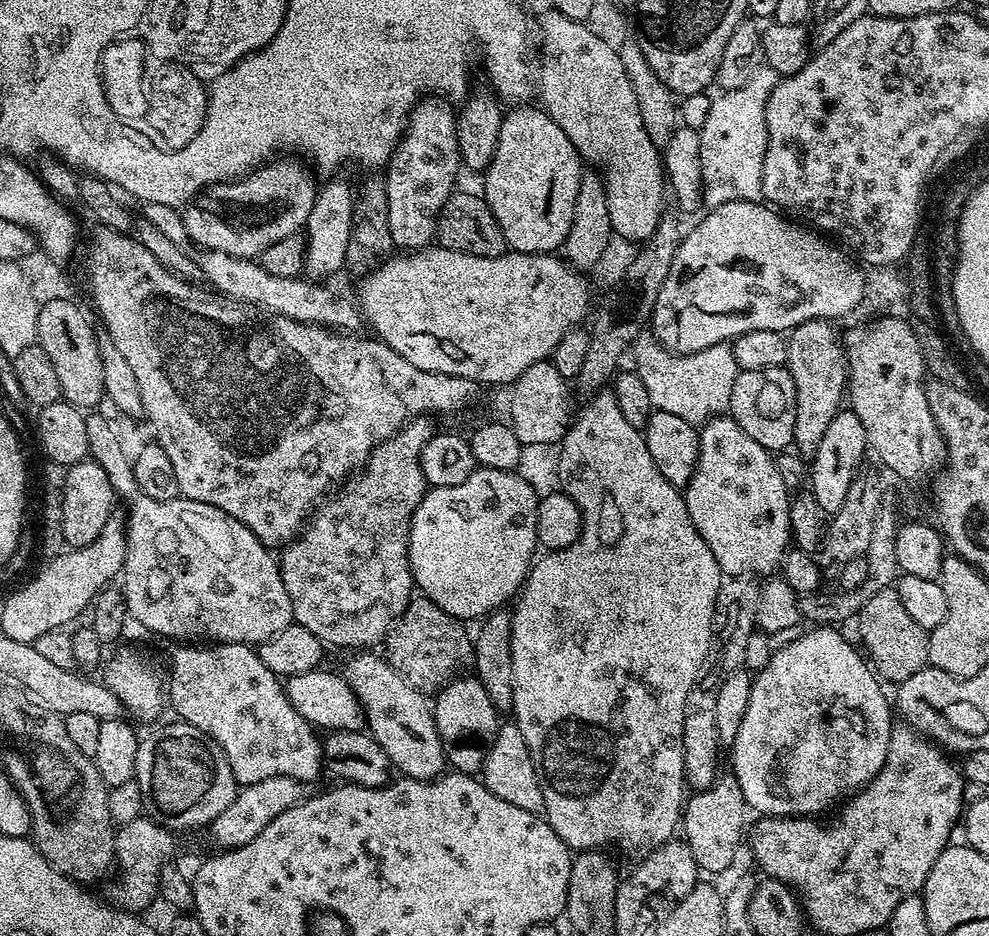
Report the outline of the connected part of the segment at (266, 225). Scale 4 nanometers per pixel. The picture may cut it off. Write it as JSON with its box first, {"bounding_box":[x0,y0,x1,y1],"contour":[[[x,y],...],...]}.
{"bounding_box":[183,158,318,258],"contour":[[[273,158],[235,180],[209,184],[183,209],[189,241],[210,252],[259,258],[274,242],[297,235],[307,225],[318,191],[313,169],[299,162],[304,163]]]}

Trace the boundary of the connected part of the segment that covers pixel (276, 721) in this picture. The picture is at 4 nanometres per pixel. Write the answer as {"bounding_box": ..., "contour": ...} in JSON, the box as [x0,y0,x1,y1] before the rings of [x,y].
{"bounding_box":[166,642,322,786],"contour":[[[184,642],[172,652],[172,677],[166,680],[166,696],[170,701],[172,699],[172,708],[177,712],[179,719],[183,723],[194,726],[198,730],[202,730],[202,734],[206,734],[214,742],[218,742],[218,746],[226,754],[226,758],[230,762],[230,770],[234,774],[237,785],[247,786],[249,784],[257,784],[266,778],[278,778],[279,776],[289,776],[295,780],[303,780],[305,782],[313,782],[319,776],[322,776],[322,740],[318,735],[317,729],[310,722],[306,722],[306,718],[302,718],[302,714],[298,714],[298,710],[294,710],[294,706],[290,706],[290,698],[284,692],[284,684],[281,677],[275,676],[271,670],[262,662],[259,651],[250,644],[214,644],[211,642],[201,646],[196,642]]]}

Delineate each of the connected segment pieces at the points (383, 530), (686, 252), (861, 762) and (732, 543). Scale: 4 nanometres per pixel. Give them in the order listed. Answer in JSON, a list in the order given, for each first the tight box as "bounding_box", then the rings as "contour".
[{"bounding_box":[278,418,434,650],"contour":[[[428,418],[411,420],[411,422],[404,425],[400,431],[394,433],[390,439],[382,441],[382,443],[372,451],[370,458],[364,464],[363,468],[359,469],[351,478],[345,480],[339,490],[333,491],[331,495],[313,511],[300,535],[297,536],[295,540],[290,541],[289,544],[283,545],[282,551],[279,553],[278,563],[280,565],[280,573],[282,574],[282,582],[286,586],[286,594],[290,594],[292,619],[295,623],[306,626],[306,630],[310,630],[310,634],[314,634],[320,639],[321,645],[329,646],[328,644],[333,644],[336,648],[352,648],[348,650],[371,649],[383,641],[384,637],[388,634],[389,628],[396,623],[398,617],[406,610],[408,601],[413,599],[414,585],[412,582],[412,571],[408,565],[408,527],[410,526],[412,515],[418,506],[418,502],[422,502],[425,492],[427,492],[430,487],[422,474],[420,455],[422,454],[422,446],[426,446],[426,442],[434,435],[432,422],[433,421]]]},{"bounding_box":[650,200,865,356],"contour":[[[732,200],[717,203],[716,206],[717,208],[710,209],[708,213],[705,211],[699,217],[701,220],[693,228],[689,227],[685,231],[682,242],[674,254],[674,262],[670,262],[670,274],[666,274],[666,282],[662,282],[662,290],[658,290],[658,298],[652,307],[650,335],[667,352],[677,356],[689,356],[707,348],[727,345],[735,340],[737,336],[750,334],[750,330],[774,330],[775,332],[787,333],[789,330],[807,325],[809,322],[832,322],[828,320],[834,319],[835,316],[848,316],[863,300],[865,303],[865,269],[843,247],[837,246],[831,239],[825,238],[823,235],[817,234],[799,223],[793,222],[787,215],[781,214],[777,209],[760,200]]]},{"bounding_box":[730,626,894,818],"contour":[[[812,626],[808,629],[810,629],[809,632],[804,632],[801,634],[801,636],[794,637],[793,640],[789,642],[789,644],[784,644],[781,646],[781,648],[779,645],[779,647],[777,647],[775,651],[773,651],[770,662],[766,662],[766,666],[764,667],[764,669],[762,669],[762,671],[760,672],[755,673],[755,675],[751,677],[752,689],[750,689],[748,692],[748,701],[746,701],[744,704],[744,713],[742,713],[740,716],[740,725],[738,725],[736,728],[736,737],[734,737],[732,740],[732,768],[730,768],[731,775],[736,777],[738,786],[742,790],[742,798],[744,799],[745,805],[747,805],[747,807],[751,809],[751,811],[753,808],[753,810],[756,811],[756,814],[759,814],[760,816],[810,816],[813,818],[819,817],[821,815],[819,812],[826,811],[827,808],[835,802],[835,800],[840,800],[839,802],[847,801],[849,798],[855,796],[856,793],[860,791],[860,789],[867,786],[867,784],[870,783],[870,781],[873,780],[874,777],[876,777],[876,775],[878,774],[878,770],[882,770],[882,766],[886,762],[886,754],[890,750],[890,738],[892,737],[892,730],[894,727],[894,719],[892,720],[892,712],[894,716],[894,708],[893,705],[890,703],[889,693],[888,696],[886,693],[884,693],[883,686],[885,687],[885,685],[882,683],[881,677],[877,675],[871,663],[869,663],[869,661],[865,659],[865,657],[862,655],[861,649],[857,647],[855,643],[853,643],[854,645],[852,645],[851,642],[848,641],[842,633],[840,633],[840,630],[837,630],[835,627],[832,626]]]},{"bounding_box":[682,414,792,578],"contour":[[[728,414],[713,416],[699,434],[696,469],[682,490],[694,530],[710,546],[725,577],[768,578],[779,573],[792,544],[792,500],[773,453],[758,446]]]}]

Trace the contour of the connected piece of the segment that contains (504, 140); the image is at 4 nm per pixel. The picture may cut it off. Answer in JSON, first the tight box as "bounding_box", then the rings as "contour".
{"bounding_box":[482,106,582,254],"contour":[[[516,106],[513,112],[505,111],[501,122],[500,133],[497,138],[497,148],[494,150],[493,158],[488,167],[482,172],[484,177],[484,189],[482,195],[484,201],[490,206],[490,210],[494,214],[494,218],[498,222],[498,226],[502,226],[502,234],[504,235],[505,245],[514,252],[543,252],[545,254],[555,253],[557,250],[563,249],[564,239],[570,234],[570,226],[574,222],[574,206],[578,198],[578,190],[580,189],[580,178],[582,175],[582,161],[580,155],[576,153],[576,147],[570,142],[570,138],[566,138],[566,134],[562,134],[562,126],[558,126],[558,122],[554,122],[554,118],[550,118],[543,107],[524,108],[528,106]]]}

